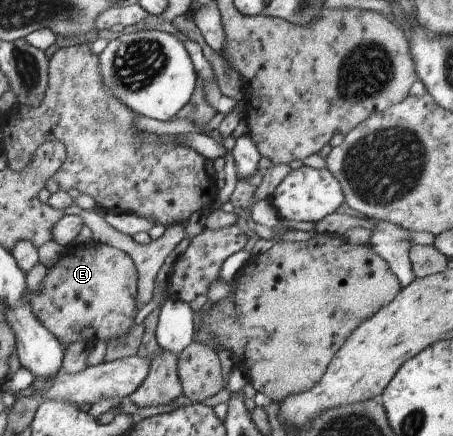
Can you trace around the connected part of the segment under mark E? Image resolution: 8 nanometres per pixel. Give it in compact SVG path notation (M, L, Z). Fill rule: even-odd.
M96 242L68 245L59 253L57 261L46 268L40 292L25 287L23 301L59 343L84 343L91 350L93 344L103 341L115 343L135 325L137 313L138 275L133 260L120 248Z

